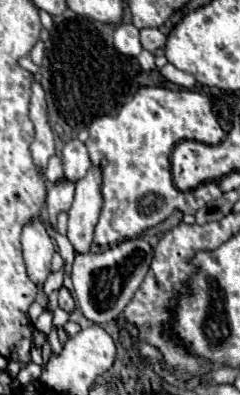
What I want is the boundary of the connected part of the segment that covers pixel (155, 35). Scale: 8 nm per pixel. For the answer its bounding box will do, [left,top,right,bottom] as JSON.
[140,29,166,53]

